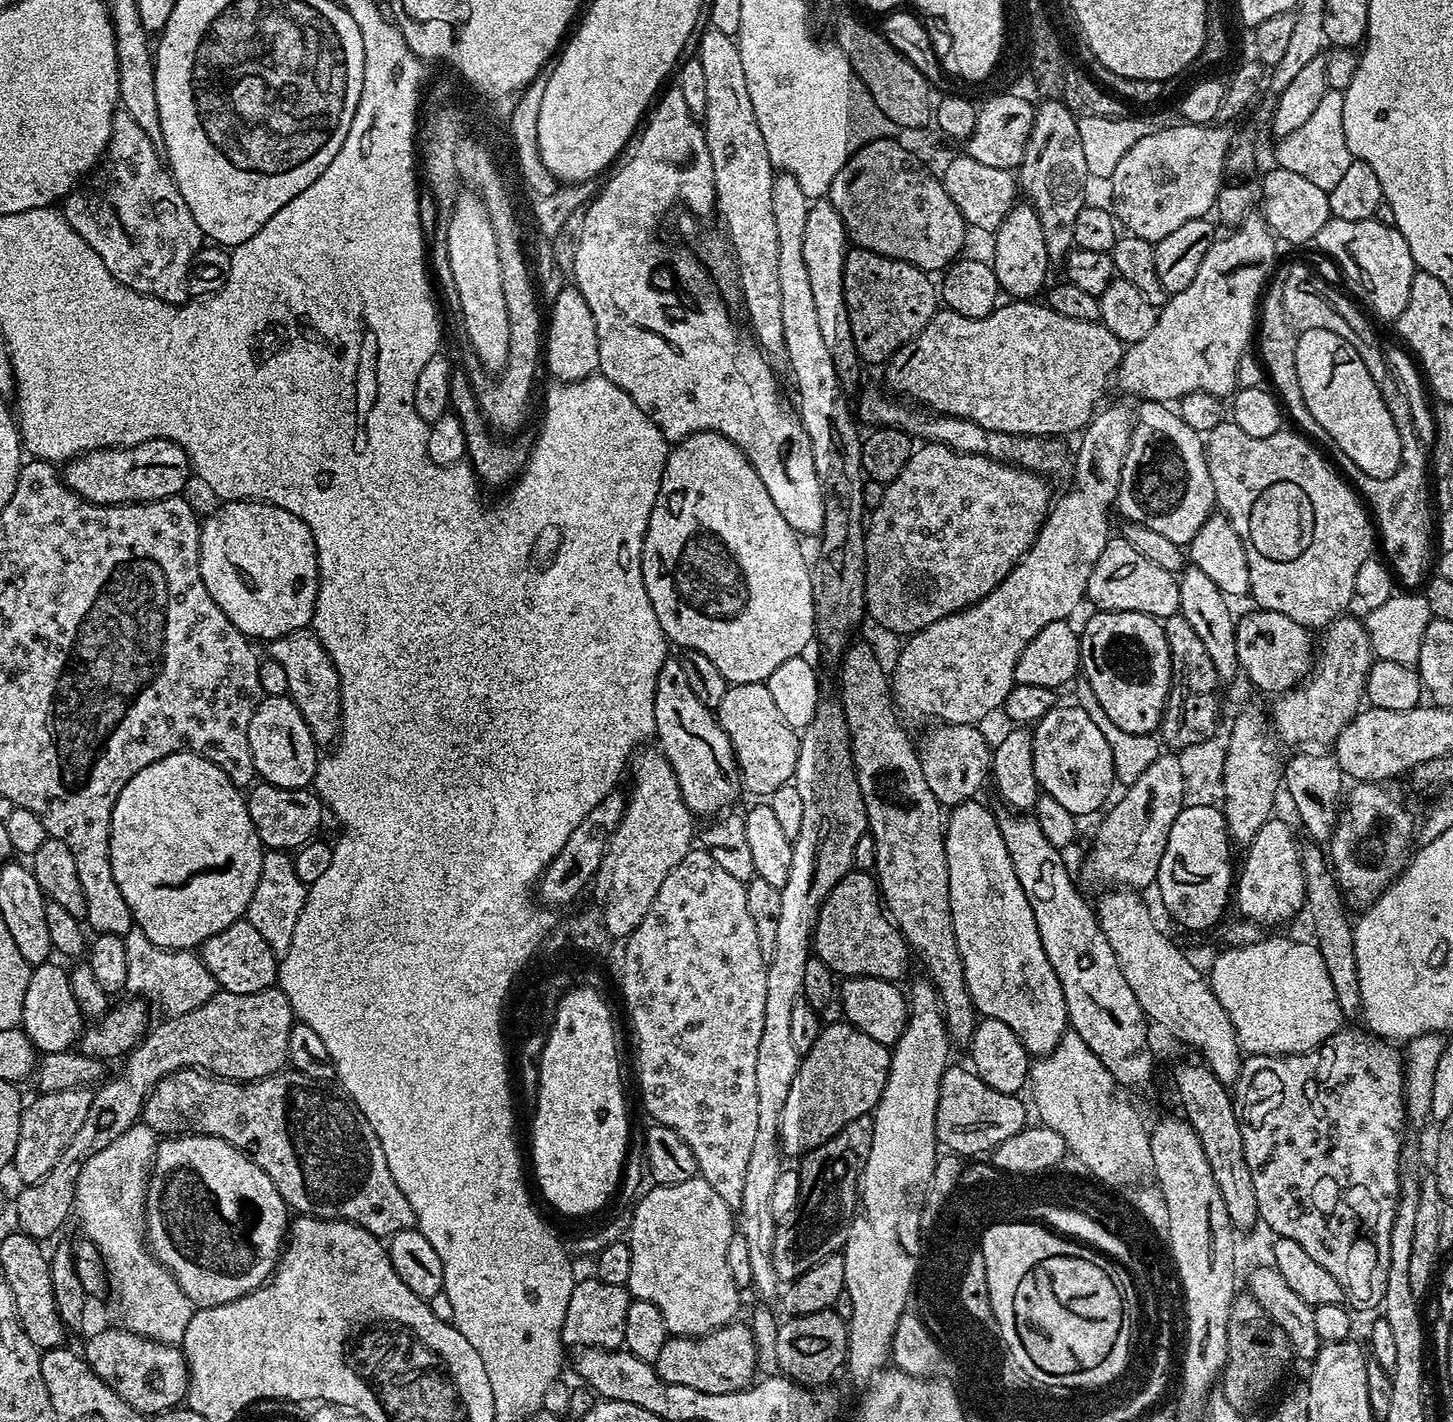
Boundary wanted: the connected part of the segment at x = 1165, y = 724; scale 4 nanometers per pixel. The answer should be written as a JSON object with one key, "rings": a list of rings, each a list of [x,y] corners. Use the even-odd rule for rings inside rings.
{"rings":[[[1179,614],[1167,617],[1163,621],[1166,634],[1166,646],[1170,646],[1170,662],[1172,663],[1171,702],[1164,708],[1164,717],[1158,729],[1161,741],[1172,750],[1181,750],[1195,743],[1207,745],[1216,732],[1216,723],[1220,720],[1220,688],[1222,681],[1218,678],[1218,670],[1214,670],[1214,662],[1210,662],[1210,654],[1202,647],[1198,634],[1194,634],[1194,626],[1186,622]]]}

